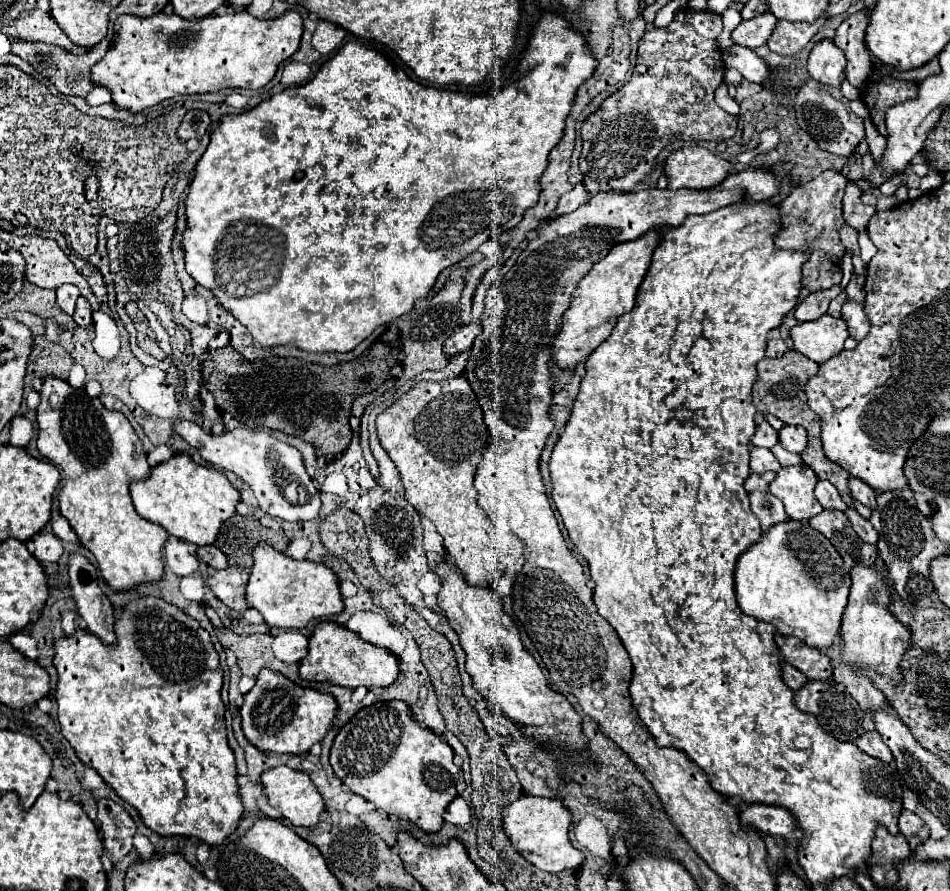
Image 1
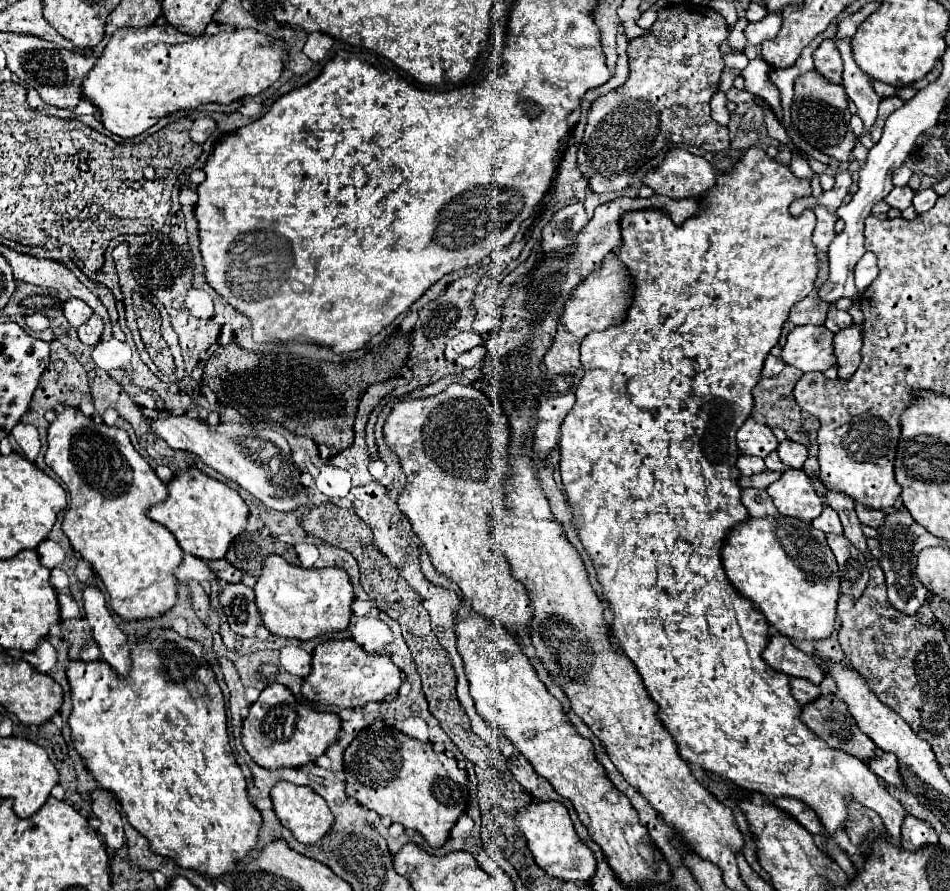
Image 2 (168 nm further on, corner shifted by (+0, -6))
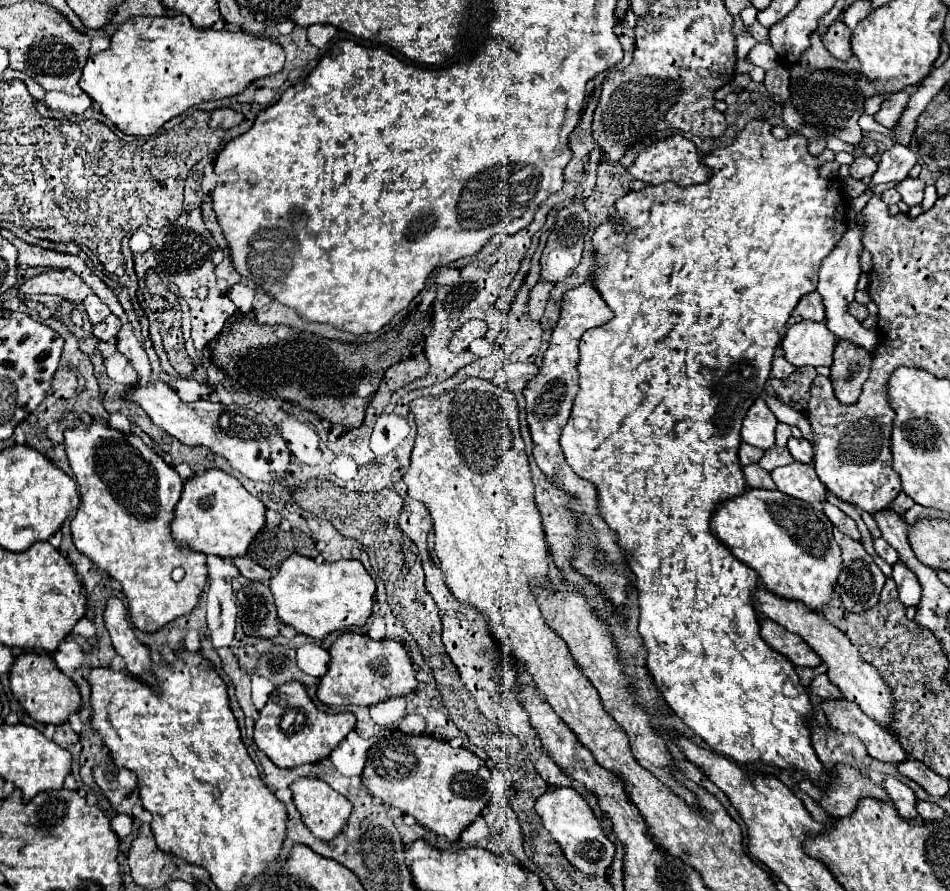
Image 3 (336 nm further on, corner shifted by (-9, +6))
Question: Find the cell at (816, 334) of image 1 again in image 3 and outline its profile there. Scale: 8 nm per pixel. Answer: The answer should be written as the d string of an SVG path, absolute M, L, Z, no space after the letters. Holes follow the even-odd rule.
M802 320L788 328L782 348L784 358L794 366L832 366L836 336L824 322Z

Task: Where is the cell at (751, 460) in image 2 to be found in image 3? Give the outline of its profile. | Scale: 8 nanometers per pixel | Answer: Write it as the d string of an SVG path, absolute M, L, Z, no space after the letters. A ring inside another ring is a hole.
M742 444L742 446L740 446L740 452L738 452L738 458L740 458L740 464L742 464L742 466L756 464L762 456L764 456L764 450L754 448L754 446L750 446L750 444Z

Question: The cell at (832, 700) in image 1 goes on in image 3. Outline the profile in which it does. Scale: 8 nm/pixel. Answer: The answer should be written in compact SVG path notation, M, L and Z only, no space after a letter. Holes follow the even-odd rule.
M844 698L838 700L822 700L822 710L836 730L844 734L854 734L862 740L868 754L876 760L884 762L902 762L906 758L902 746L896 736L882 730L870 716L866 716L854 702Z

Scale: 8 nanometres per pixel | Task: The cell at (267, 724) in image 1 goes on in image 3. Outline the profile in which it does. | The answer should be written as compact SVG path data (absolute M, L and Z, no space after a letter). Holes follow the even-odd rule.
M286 682L270 694L270 700L260 710L260 718L254 726L254 742L276 766L294 768L326 758L354 724L356 716L352 712L322 712L316 708L302 682Z

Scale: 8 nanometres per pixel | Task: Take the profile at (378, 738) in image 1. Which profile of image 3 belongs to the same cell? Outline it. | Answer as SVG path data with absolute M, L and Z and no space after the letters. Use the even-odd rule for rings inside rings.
M390 730L370 748L362 772L362 784L372 796L380 798L386 806L400 808L404 814L414 816L422 826L430 828L438 836L444 836L446 840L458 840L460 832L482 812L494 792L494 782L486 764L470 750L452 748L446 740L436 740L428 734L410 736L400 730Z

